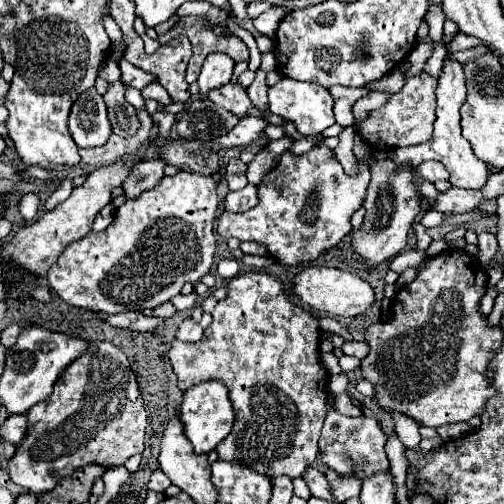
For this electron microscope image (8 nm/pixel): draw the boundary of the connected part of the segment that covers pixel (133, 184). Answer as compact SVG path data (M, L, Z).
M161 157L137 163L131 177L127 177L127 181L123 183L125 195L129 199L135 199L139 197L139 193L155 187L163 179L163 169L165 169L165 161Z

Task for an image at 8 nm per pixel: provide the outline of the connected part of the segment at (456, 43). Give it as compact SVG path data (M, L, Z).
M459 32L452 42L447 45L448 54L454 54L459 51L467 50L479 45L482 45L483 42L476 37L465 35L462 32Z

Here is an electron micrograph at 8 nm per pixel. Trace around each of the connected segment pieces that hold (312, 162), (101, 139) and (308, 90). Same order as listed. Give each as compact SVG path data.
M325 143L319 147L303 153L303 155L293 155L291 151L283 151L281 159L277 165L261 179L257 185L259 191L259 203L243 213L231 213L225 211L217 219L217 233L223 239L237 237L239 241L255 241L267 247L269 255L273 255L279 263L283 265L305 265L309 261L315 261L325 249L337 245L347 233L351 233L351 215L361 207L365 189L369 185L371 177L371 167L365 159L357 161L357 173L347 175L343 171L343 165L337 161L333 149L329 149Z
M95 87L83 91L71 107L69 133L81 149L105 145L111 137L107 107Z
M283 77L277 85L269 87L269 109L275 115L291 119L297 125L297 131L305 137L321 133L335 123L333 105L335 105L335 99L331 97L331 93L325 87L309 81L303 83L303 81L291 81L289 77Z

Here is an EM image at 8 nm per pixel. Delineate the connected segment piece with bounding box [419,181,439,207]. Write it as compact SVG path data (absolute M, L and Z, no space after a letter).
M423 181L419 187L421 187L423 197L429 201L429 207L435 207L435 197L439 195L439 191L435 189L435 185L431 181Z

